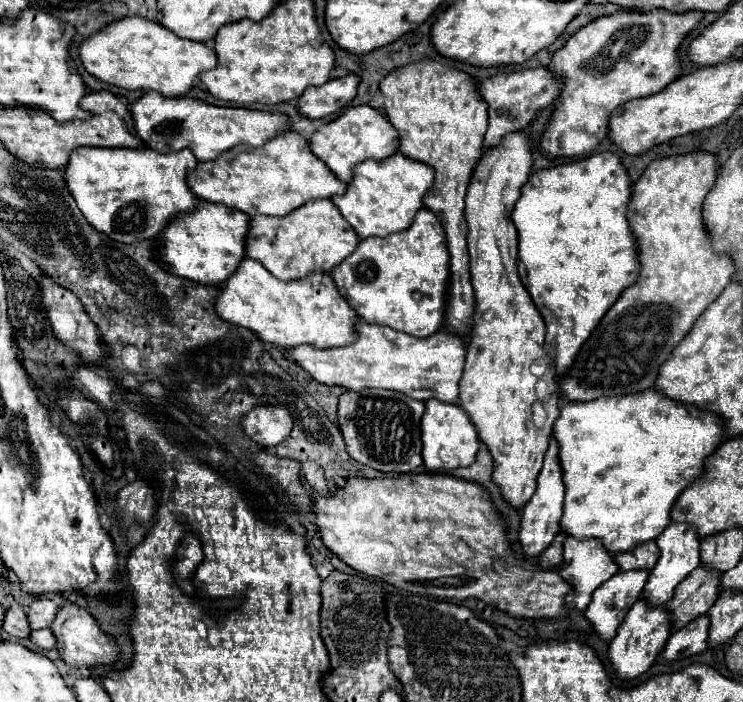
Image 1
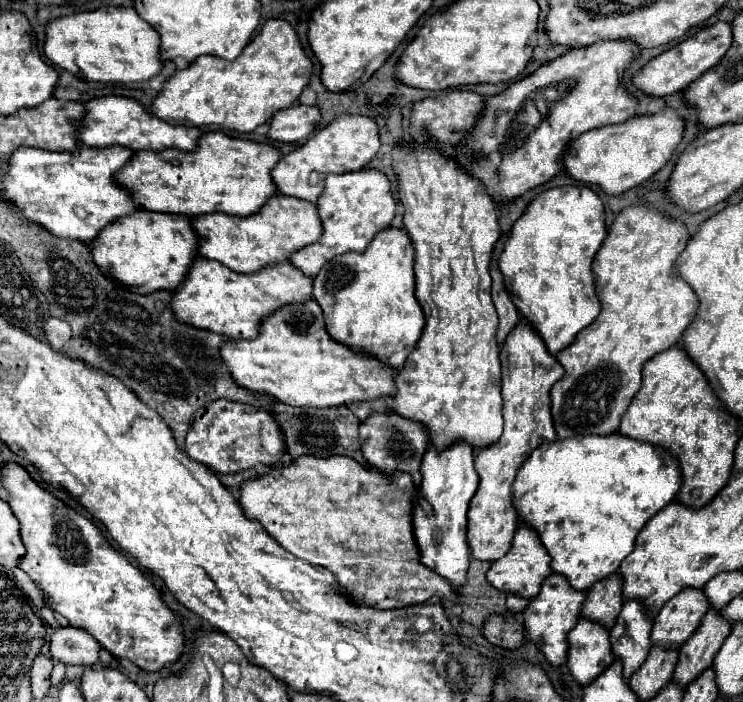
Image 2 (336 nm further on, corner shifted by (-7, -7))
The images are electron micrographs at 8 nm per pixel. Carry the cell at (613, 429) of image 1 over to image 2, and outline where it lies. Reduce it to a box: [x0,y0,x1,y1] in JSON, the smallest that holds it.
[512,434,680,592]

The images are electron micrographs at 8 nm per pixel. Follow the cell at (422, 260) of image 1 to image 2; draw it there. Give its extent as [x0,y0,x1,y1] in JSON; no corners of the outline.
[312,228,426,370]

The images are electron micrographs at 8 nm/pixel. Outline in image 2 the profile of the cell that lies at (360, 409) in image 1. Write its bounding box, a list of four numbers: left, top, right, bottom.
[360,412,428,486]

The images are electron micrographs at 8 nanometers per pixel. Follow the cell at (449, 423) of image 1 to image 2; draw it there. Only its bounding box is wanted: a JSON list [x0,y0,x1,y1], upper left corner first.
[412,444,478,588]

